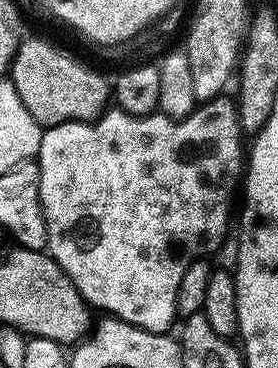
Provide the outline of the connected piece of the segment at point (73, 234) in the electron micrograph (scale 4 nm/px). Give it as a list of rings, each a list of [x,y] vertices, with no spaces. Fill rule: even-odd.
[[[222,95],[220,97],[213,97],[209,101],[203,101],[198,104],[191,115],[186,117],[169,117],[163,112],[148,113],[146,117],[136,117],[127,111],[116,107],[110,107],[97,118],[96,121],[68,121],[62,125],[50,125],[41,134],[41,142],[39,143],[39,151],[36,155],[36,163],[39,167],[39,199],[43,207],[43,215],[45,216],[45,226],[47,227],[47,239],[49,240],[47,252],[50,257],[56,259],[59,267],[63,267],[63,271],[71,279],[71,283],[75,283],[75,287],[81,292],[83,300],[88,301],[94,310],[102,309],[102,314],[110,317],[117,317],[121,321],[131,323],[140,329],[146,329],[152,333],[169,333],[172,330],[173,320],[178,320],[179,314],[177,312],[177,304],[175,303],[175,295],[179,291],[179,279],[183,279],[183,271],[187,271],[187,267],[191,267],[191,263],[195,260],[204,258],[205,253],[213,253],[225,241],[225,232],[229,229],[229,185],[225,182],[225,165],[229,165],[229,173],[233,177],[240,178],[243,173],[243,149],[241,153],[241,140],[243,134],[241,132],[241,125],[237,121],[237,106],[232,100],[228,101],[228,96]]]

